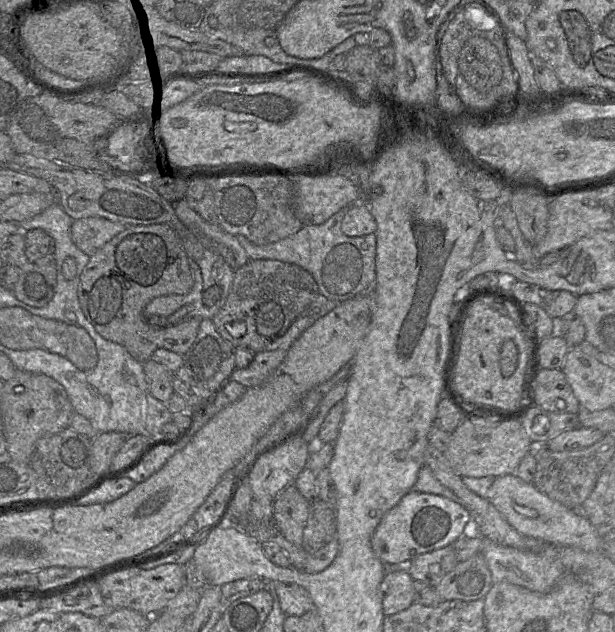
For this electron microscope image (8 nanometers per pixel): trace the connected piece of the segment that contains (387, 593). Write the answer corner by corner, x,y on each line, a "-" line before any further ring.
389,572
380,585
383,594
382,605
385,616
390,616
407,609
414,603
414,579
408,572

